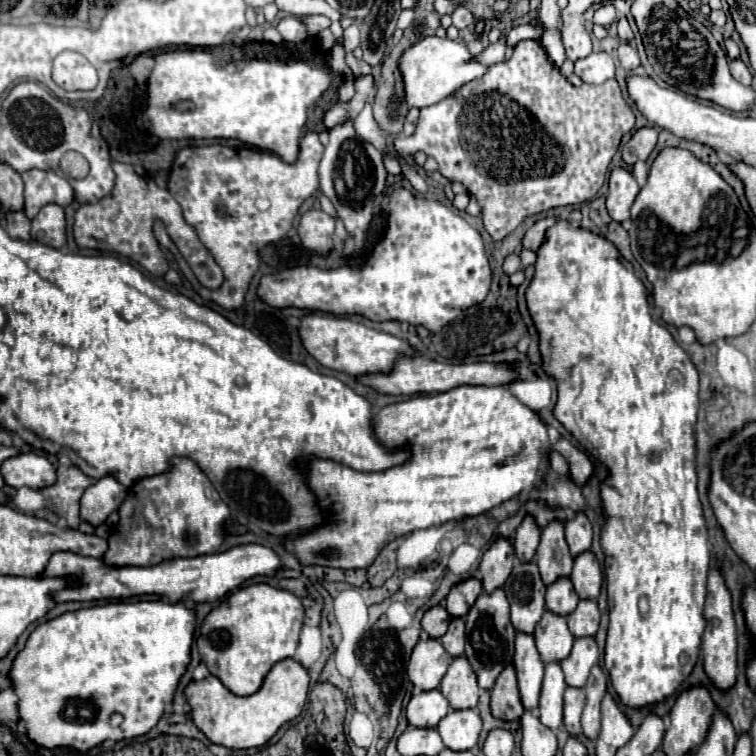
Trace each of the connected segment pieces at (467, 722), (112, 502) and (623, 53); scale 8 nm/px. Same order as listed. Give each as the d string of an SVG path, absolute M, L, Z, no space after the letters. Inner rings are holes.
M451 709L437 725L437 733L451 751L469 751L477 745L481 733L481 719L475 709Z
M101 477L97 483L89 485L81 497L81 519L91 525L101 525L123 501L127 487L115 477Z
M621 43L619 45L619 61L621 61L623 69L633 69L633 67L639 65L639 55L637 55L637 51L631 45Z

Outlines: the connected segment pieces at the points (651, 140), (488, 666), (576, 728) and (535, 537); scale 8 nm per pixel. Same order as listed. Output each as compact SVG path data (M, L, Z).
M643 127L633 133L629 143L623 147L623 161L627 165L635 165L637 161L645 161L657 145L657 131L653 127Z
M497 589L493 593L481 593L465 617L465 627L467 627L465 657L477 675L479 687L489 691L495 685L499 673L505 669L505 665L511 665L513 643L517 635L517 631L509 623L509 601L503 589Z
M567 687L565 691L565 707L563 707L563 725L569 731L569 735L581 733L581 713L585 705L585 691L577 687Z
M525 517L523 523L517 527L515 539L513 539L515 553L521 561L533 561L539 545L539 537L541 537L541 531L537 529L535 521L531 517Z

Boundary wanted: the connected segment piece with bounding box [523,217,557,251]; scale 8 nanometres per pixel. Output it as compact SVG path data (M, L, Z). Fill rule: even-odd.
M545 217L545 219L537 221L537 223L525 233L523 247L525 247L525 249L533 249L533 251L537 251L539 245L543 245L543 241L547 241L547 235L545 235L547 229L549 229L551 225L555 225L555 223L557 223L555 217Z

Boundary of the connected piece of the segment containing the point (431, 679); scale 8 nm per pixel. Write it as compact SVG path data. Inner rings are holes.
M439 639L419 641L413 649L413 655L407 667L409 681L421 691L437 689L451 661L453 661L451 655L443 649Z

